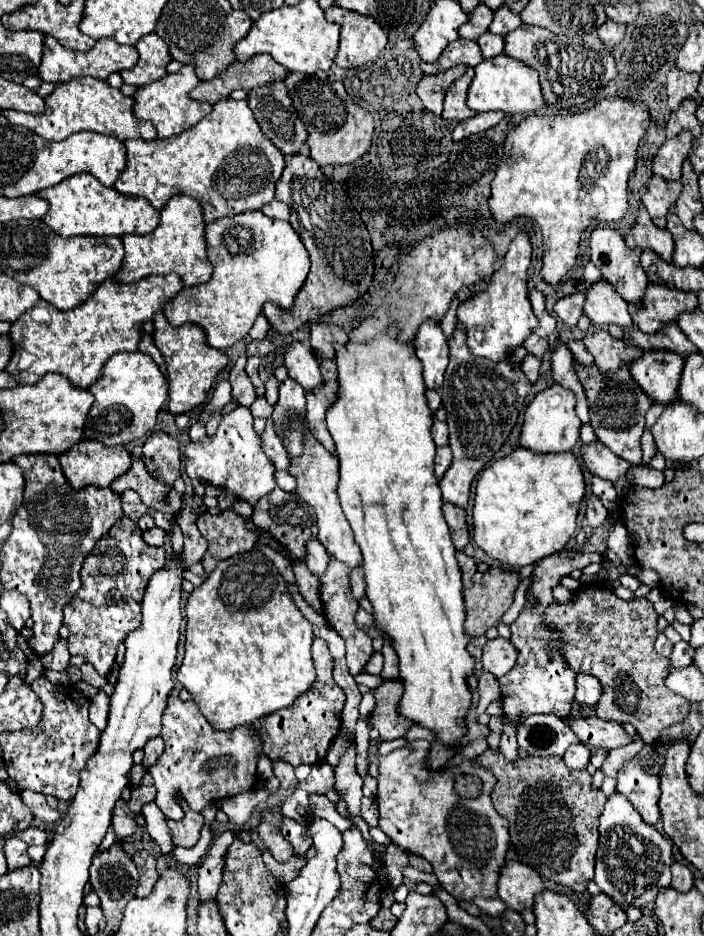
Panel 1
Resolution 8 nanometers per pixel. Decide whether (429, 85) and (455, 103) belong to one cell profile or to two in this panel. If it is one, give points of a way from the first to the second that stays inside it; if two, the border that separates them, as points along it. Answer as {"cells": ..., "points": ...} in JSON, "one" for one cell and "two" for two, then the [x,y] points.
{"cells":"two","points":[[441,117],[447,89],[452,85],[452,82],[455,82],[458,78],[461,78],[464,75],[464,72],[466,72],[467,67]]}

